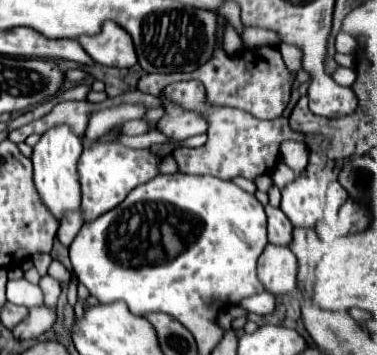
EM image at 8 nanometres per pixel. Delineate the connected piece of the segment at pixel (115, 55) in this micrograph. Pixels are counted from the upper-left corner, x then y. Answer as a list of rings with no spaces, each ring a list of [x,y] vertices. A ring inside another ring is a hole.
[[[103,23],[97,35],[81,35],[81,47],[89,57],[107,67],[133,67],[137,63],[133,39],[117,23]]]

